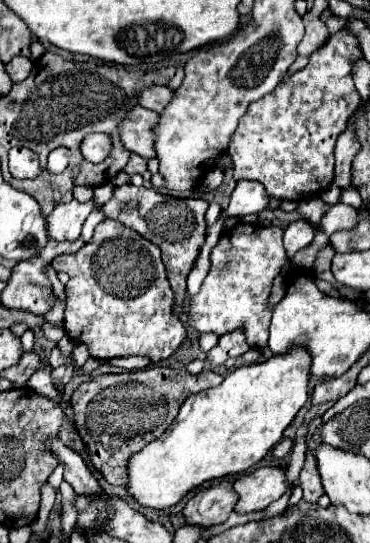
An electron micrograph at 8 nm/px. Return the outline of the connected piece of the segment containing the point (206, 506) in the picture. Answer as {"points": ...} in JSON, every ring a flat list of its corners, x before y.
{"points":[[223,480,217,486,197,492,185,506,183,516,185,524,191,526,215,526,227,520,237,504,237,496,233,492,233,482]]}

